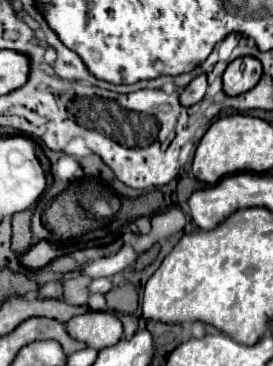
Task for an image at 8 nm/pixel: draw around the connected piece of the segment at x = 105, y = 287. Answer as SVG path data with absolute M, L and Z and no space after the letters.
M94 279L94 281L90 281L90 285L88 285L88 291L90 293L108 293L112 289L112 281L110 279Z

